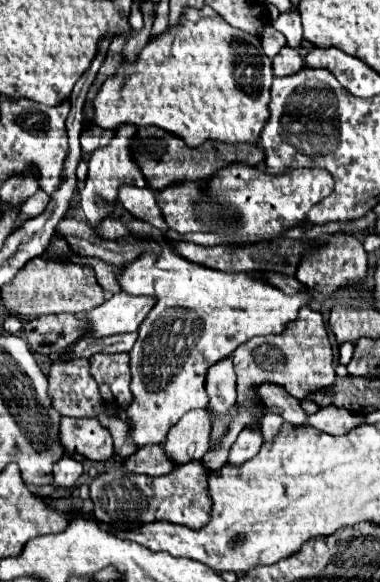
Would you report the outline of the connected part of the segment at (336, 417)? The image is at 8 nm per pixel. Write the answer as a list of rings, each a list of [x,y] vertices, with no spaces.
[[[325,406],[307,418],[307,426],[315,426],[329,434],[345,434],[359,424],[363,424],[361,416],[345,414],[345,410],[337,410],[333,406]]]

